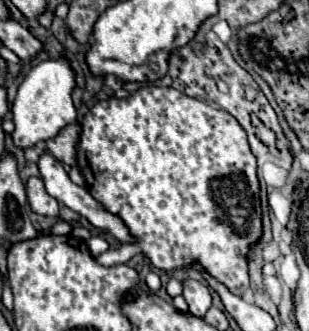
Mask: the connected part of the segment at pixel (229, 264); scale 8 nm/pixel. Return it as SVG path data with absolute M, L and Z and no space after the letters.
M146 85L140 87L138 91L130 93L126 99L106 99L98 101L82 119L82 137L78 143L78 167L88 181L90 195L110 213L122 217L126 221L128 229L138 229L136 241L132 243L132 249L136 253L144 253L158 269L176 269L182 265L190 265L194 259L200 261L208 273L212 273L220 283L224 283L234 295L244 295L248 289L248 261L246 253L254 241L260 239L262 235L262 209L260 209L260 199L258 199L258 179L256 179L256 157L252 155L246 139L246 131L240 127L240 123L226 111L214 109L206 105L200 99L188 97L186 93L174 89L174 87L156 87L156 85Z

